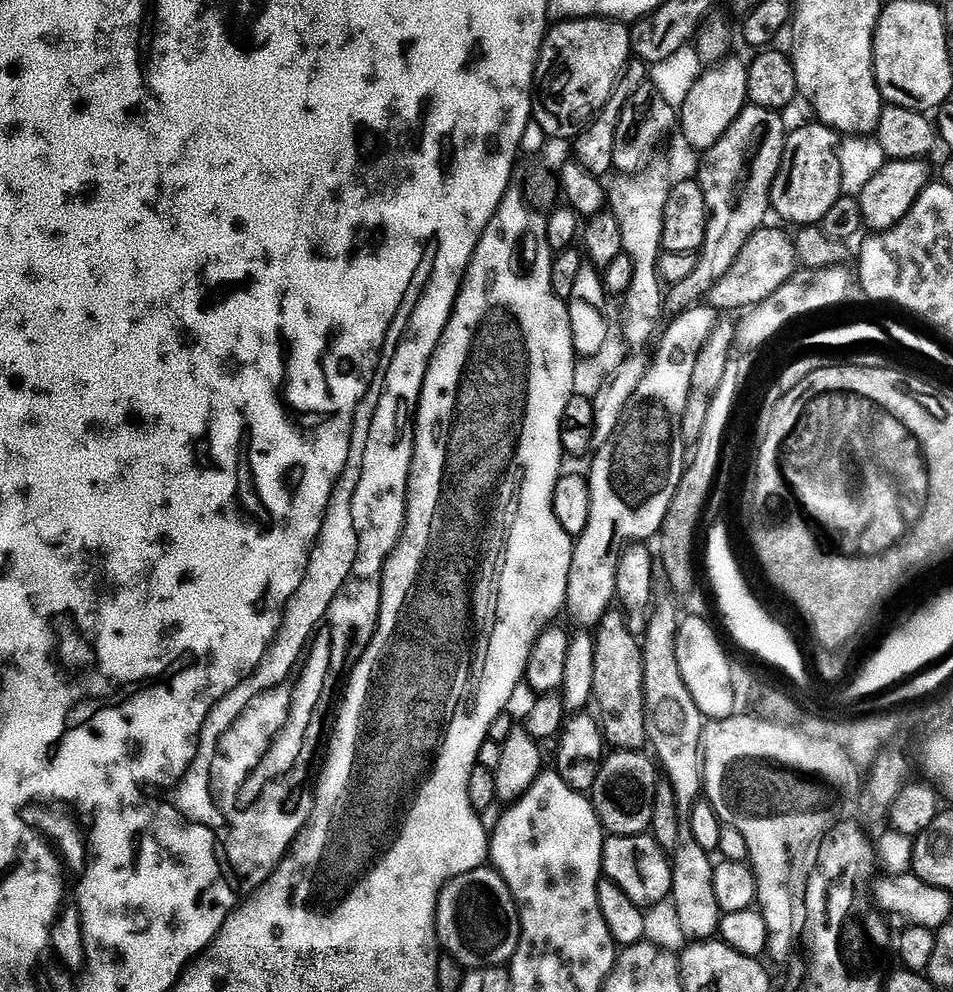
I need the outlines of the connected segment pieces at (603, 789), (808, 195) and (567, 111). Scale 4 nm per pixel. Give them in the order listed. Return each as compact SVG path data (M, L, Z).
M640 750L613 751L605 755L596 771L590 799L605 833L614 836L638 836L647 833L652 827L658 768L653 757L643 756L644 754Z
M819 122L789 133L779 172L770 191L771 209L788 222L819 225L840 197L837 187L844 182L839 149L839 133Z
M602 16L564 18L561 24L549 27L544 45L540 48L540 63L536 65L534 85L534 120L548 138L557 136L560 140L575 141L576 137L591 124L592 120L606 106L606 102L617 91L620 75L633 55L632 33L622 20L609 20Z

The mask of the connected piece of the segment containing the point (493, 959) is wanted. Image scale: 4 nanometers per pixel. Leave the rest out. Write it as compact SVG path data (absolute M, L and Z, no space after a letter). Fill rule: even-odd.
M485 866L458 874L453 880L447 880L436 903L435 939L439 947L441 944L444 947L443 951L453 956L465 970L500 968L511 961L520 941L520 910L499 872Z

